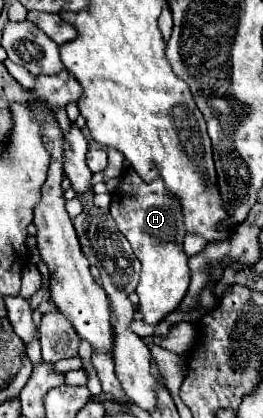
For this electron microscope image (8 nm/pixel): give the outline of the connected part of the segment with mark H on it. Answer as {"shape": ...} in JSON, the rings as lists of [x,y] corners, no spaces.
{"shape":[[[124,162],[120,186],[112,192],[112,196],[110,216],[114,218],[126,240],[132,244],[136,258],[142,262],[142,274],[136,288],[136,294],[140,298],[138,310],[142,312],[144,322],[158,324],[166,314],[174,312],[180,306],[190,284],[188,256],[182,250],[186,236],[182,206],[178,204],[178,198],[174,198],[174,194],[168,192],[168,188],[162,184],[162,178],[142,182],[142,178],[134,174],[134,168],[130,168],[128,162]]]}

